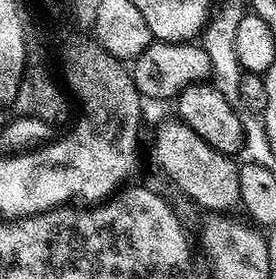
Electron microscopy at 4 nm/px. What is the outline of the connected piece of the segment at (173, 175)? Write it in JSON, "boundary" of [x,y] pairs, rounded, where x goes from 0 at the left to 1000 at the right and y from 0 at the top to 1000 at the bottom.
{"boundary":[[[594,434],[565,462],[565,577],[594,620],[699,720],[739,749],[783,763],[841,756],[870,735],[859,588],[830,552],[768,534],[732,484],[699,470],[670,434]]]}

